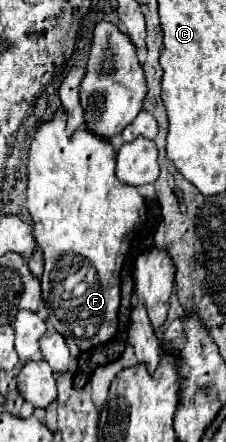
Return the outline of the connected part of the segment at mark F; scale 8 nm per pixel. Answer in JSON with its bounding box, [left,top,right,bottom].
[28,110,147,352]

